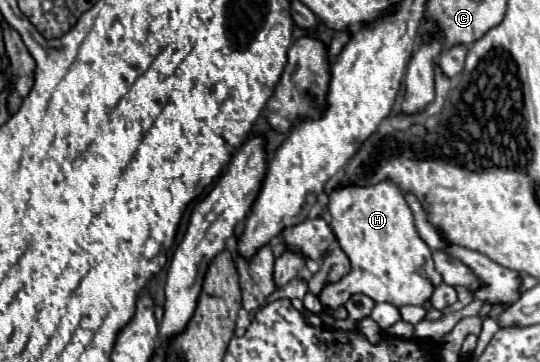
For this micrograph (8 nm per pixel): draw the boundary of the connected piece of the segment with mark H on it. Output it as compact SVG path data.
M391 180L373 186L349 184L345 188L333 188L327 210L337 242L351 260L351 272L329 288L323 288L319 300L325 310L343 306L353 294L365 294L375 302L389 302L393 306L421 306L443 282L435 270L431 248L417 234L413 212L401 188Z

